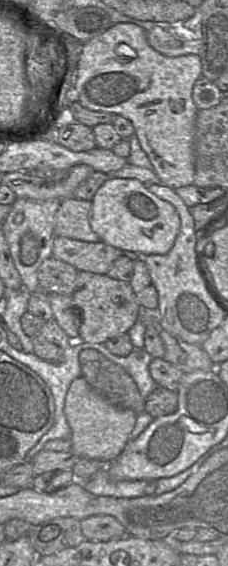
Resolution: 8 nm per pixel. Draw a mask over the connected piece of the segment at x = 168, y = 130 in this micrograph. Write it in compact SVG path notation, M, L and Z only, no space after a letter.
M116 23L82 45L76 71L76 89L78 101L84 107L130 120L161 185L177 189L192 185L195 179L194 139L198 108L193 101L192 90L201 76L199 55L165 56L149 45L145 29L133 23Z

